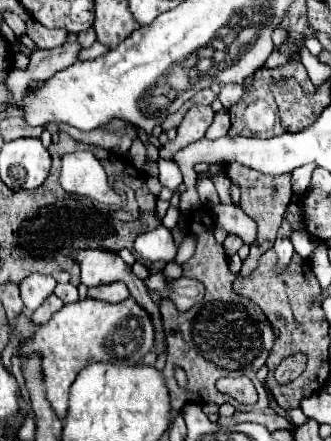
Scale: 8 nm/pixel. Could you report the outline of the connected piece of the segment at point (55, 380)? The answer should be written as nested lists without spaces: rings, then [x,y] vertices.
[[[133,297],[121,303],[105,303],[97,299],[81,299],[65,305],[45,325],[37,327],[31,339],[25,341],[21,353],[37,353],[41,357],[41,373],[45,375],[45,393],[51,409],[59,419],[65,417],[69,407],[69,387],[77,373],[91,361],[117,361],[123,365],[137,365],[153,347],[153,323],[151,317],[133,301]]]

